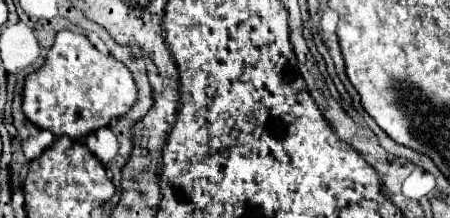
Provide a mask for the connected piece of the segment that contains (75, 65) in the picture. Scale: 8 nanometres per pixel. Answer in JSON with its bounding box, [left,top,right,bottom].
[22,31,138,139]

